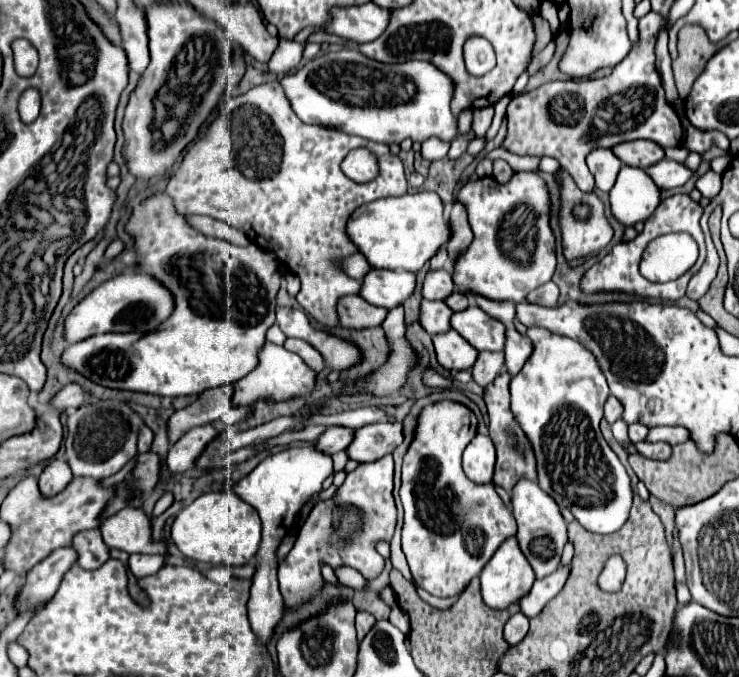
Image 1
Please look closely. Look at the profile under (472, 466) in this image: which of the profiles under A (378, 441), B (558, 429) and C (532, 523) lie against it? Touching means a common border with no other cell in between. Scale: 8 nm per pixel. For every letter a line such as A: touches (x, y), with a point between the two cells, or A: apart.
A: apart
B: apart
C: apart

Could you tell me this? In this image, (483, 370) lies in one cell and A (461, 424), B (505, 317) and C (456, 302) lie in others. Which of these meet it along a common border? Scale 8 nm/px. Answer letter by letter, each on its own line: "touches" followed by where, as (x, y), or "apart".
A: apart
B: apart
C: apart

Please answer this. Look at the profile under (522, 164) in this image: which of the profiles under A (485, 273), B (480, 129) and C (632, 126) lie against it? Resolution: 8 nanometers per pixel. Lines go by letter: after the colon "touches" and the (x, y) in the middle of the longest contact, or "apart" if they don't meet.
A: touches (525, 171)
B: apart
C: touches (519, 154)

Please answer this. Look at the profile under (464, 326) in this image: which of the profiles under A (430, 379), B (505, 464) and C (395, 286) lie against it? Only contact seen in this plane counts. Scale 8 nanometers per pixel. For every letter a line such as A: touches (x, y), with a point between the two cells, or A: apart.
A: apart
B: apart
C: apart

